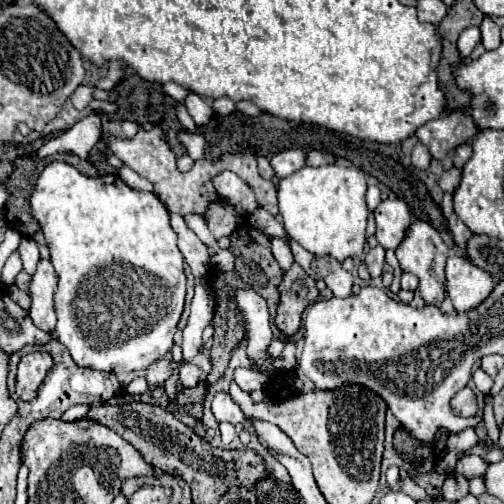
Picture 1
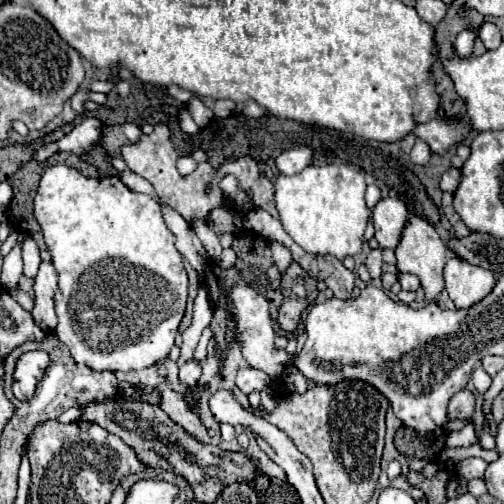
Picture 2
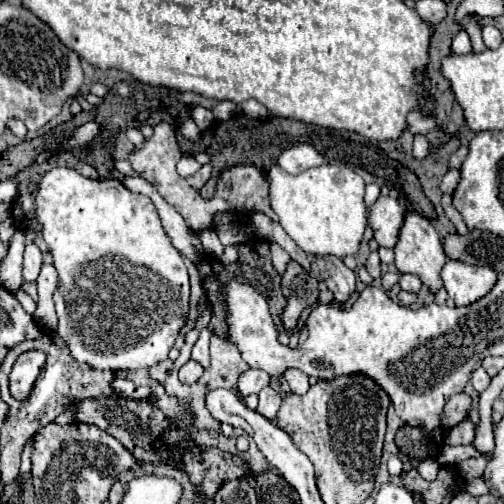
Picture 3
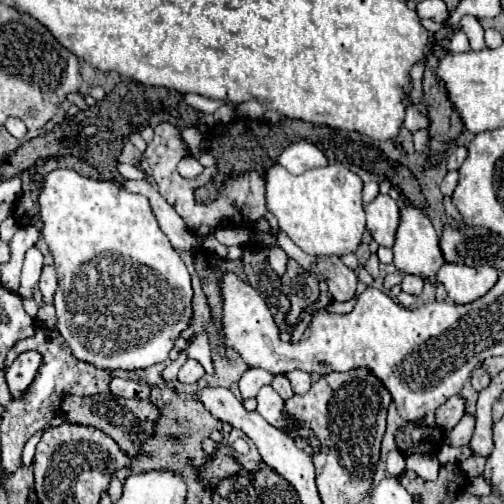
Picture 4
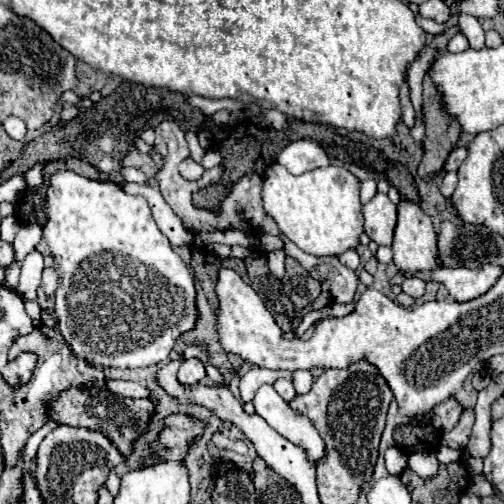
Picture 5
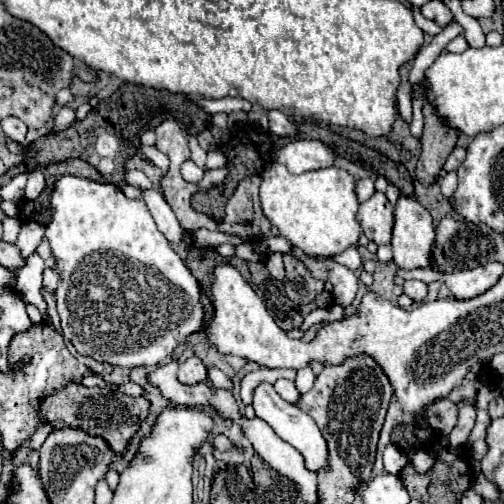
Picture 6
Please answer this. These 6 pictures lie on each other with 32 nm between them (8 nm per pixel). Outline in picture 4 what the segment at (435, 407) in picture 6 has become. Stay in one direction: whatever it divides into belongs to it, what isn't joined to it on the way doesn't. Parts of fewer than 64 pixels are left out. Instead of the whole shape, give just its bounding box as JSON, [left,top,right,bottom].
[436,396,466,430]

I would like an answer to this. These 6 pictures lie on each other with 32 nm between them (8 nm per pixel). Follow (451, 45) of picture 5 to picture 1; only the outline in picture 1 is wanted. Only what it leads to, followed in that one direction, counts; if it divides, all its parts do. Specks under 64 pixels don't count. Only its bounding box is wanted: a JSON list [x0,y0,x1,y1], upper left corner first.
[458,26,480,58]

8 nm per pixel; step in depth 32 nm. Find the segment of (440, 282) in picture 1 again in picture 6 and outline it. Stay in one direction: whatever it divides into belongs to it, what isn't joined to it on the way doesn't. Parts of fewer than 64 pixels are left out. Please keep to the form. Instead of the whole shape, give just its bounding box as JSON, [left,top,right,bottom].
[392,196,434,268]

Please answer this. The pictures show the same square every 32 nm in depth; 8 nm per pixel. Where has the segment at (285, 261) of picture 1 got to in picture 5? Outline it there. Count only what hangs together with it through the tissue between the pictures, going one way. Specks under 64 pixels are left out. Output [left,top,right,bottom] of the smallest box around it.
[268,250,286,278]

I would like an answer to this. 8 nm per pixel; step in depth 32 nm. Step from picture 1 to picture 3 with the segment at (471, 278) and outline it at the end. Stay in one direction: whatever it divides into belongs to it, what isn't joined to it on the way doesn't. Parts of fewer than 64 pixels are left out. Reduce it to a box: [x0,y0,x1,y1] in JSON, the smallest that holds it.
[442,260,496,306]

